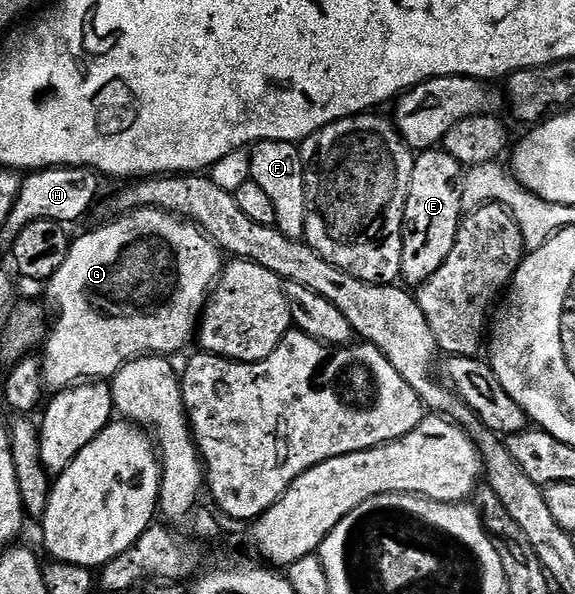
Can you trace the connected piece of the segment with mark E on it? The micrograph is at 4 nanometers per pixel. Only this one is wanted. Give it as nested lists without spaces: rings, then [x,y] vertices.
[[[428,150],[416,155],[403,215],[399,274],[404,285],[426,284],[429,278],[433,278],[433,274],[437,274],[437,270],[441,270],[441,262],[449,258],[449,250],[453,250],[453,242],[457,238],[459,221],[465,215],[463,192],[459,189],[459,175],[462,172],[465,172],[464,165],[442,150]]]

